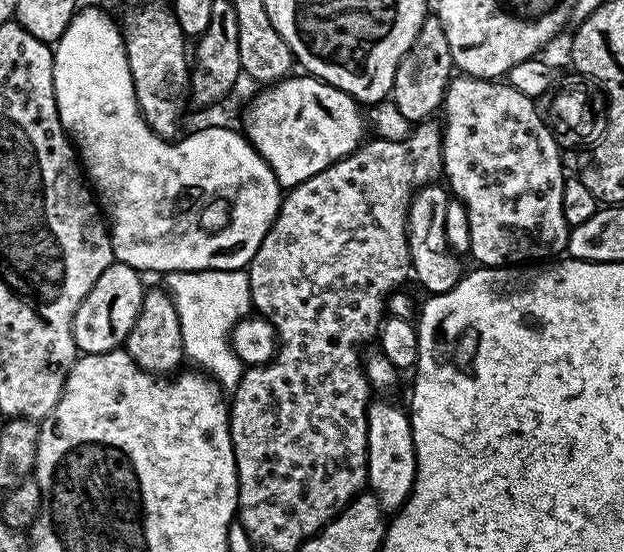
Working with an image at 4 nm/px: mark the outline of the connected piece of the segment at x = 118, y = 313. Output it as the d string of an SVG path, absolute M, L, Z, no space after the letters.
M120 261L101 271L101 279L93 283L89 295L85 295L81 307L77 307L77 315L73 315L71 330L80 354L113 351L126 342L129 331L133 331L133 323L137 323L137 311L141 311L145 292L142 279L140 270Z

